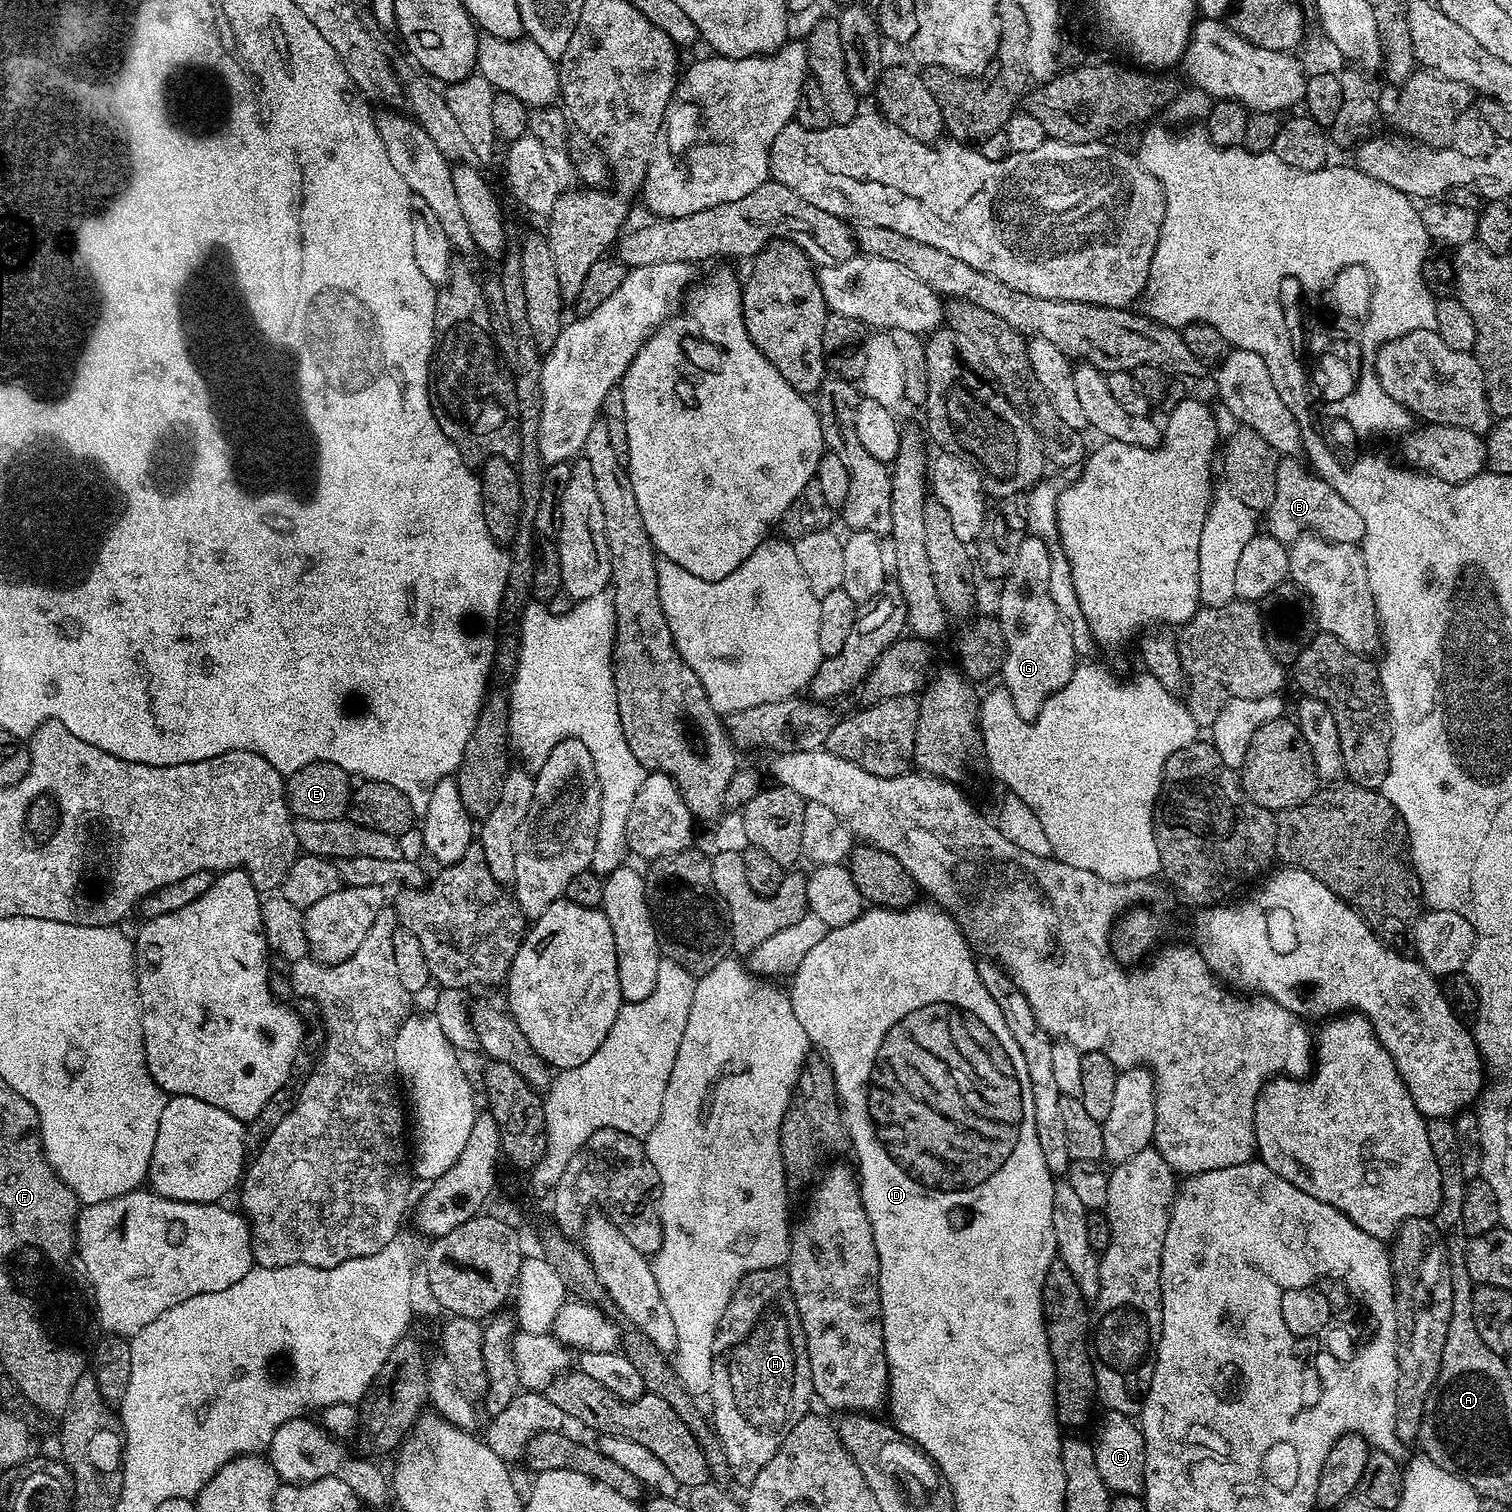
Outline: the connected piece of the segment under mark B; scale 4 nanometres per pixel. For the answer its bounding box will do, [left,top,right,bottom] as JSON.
[1266,458,1364,546]

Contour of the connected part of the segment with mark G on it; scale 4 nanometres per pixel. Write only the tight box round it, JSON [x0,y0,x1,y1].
[998,534,1078,721]

